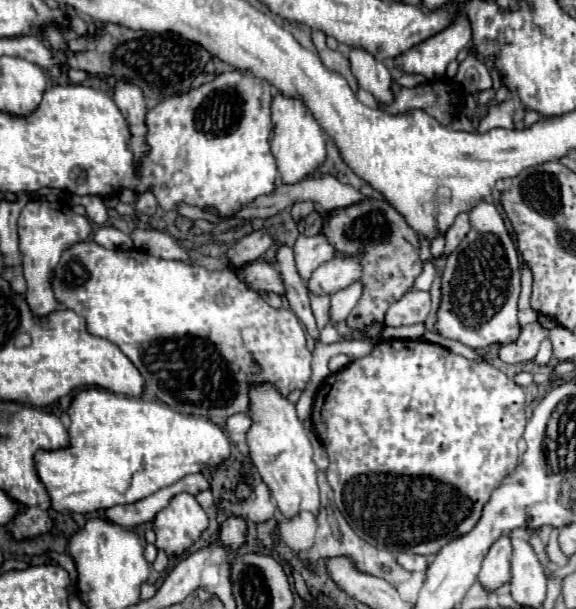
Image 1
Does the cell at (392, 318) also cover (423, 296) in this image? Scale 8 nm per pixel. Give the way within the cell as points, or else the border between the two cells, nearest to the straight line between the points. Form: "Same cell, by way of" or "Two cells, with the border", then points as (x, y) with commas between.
Same cell, by way of (391, 315)

